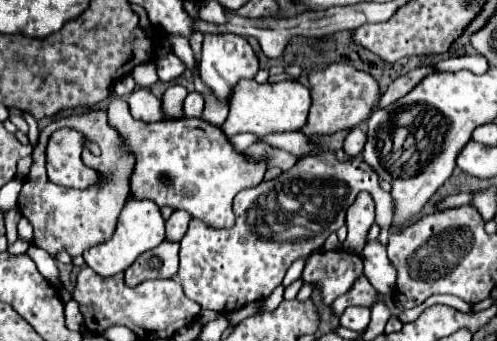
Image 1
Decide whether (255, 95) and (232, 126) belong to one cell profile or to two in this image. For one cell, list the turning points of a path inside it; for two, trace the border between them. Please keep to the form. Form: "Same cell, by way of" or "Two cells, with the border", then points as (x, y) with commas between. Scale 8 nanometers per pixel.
Same cell, by way of (245, 112)

